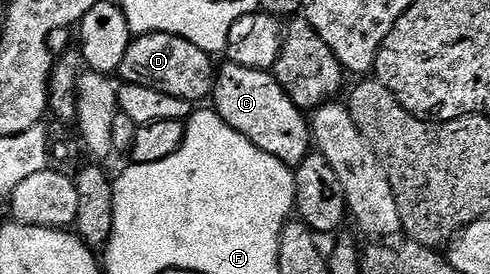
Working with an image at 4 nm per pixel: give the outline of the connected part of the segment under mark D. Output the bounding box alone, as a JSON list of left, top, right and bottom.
[118,33,218,105]

